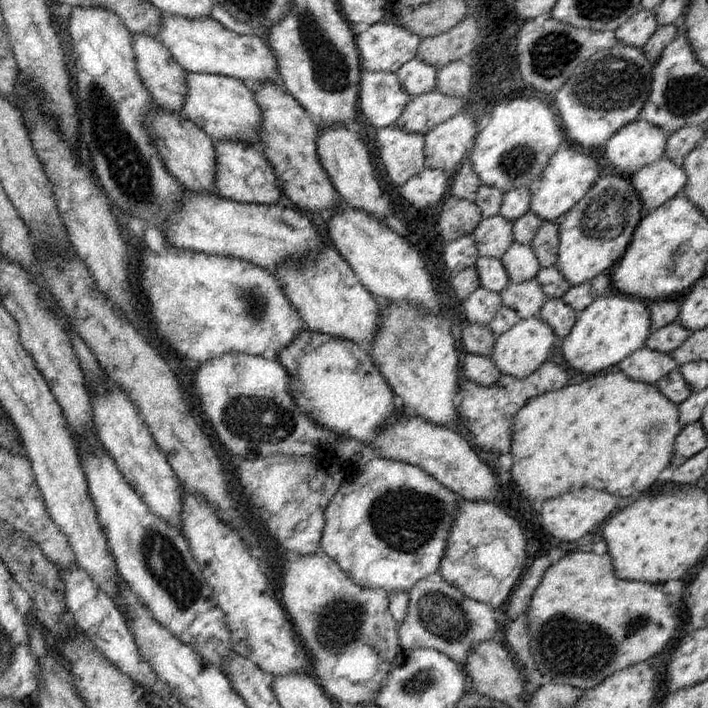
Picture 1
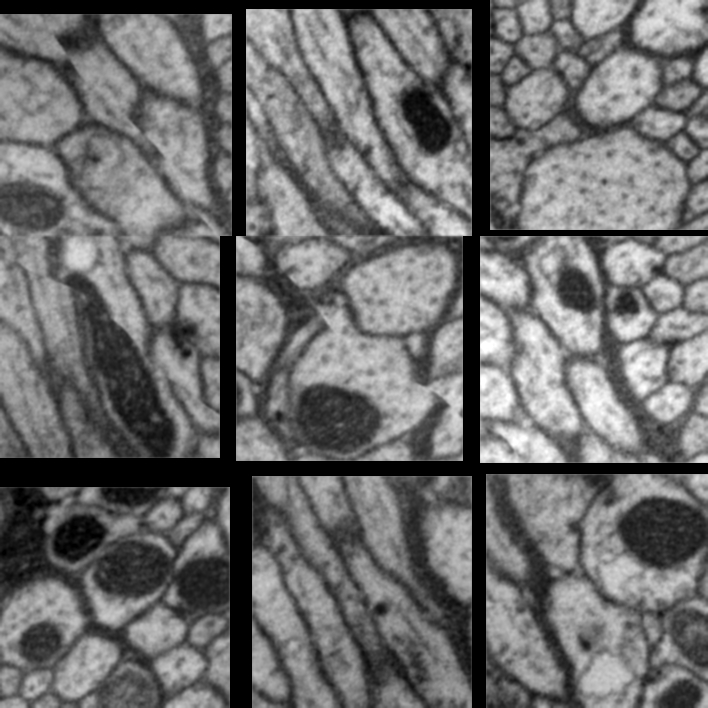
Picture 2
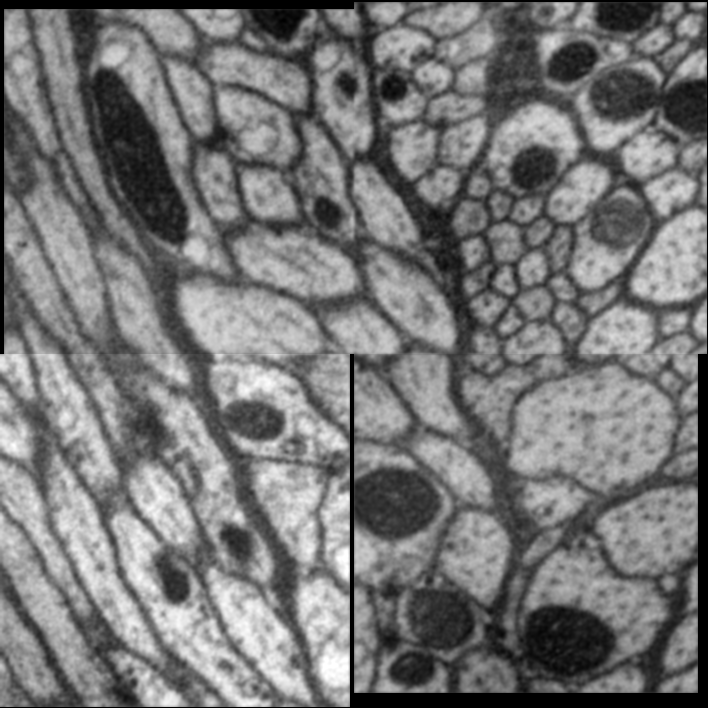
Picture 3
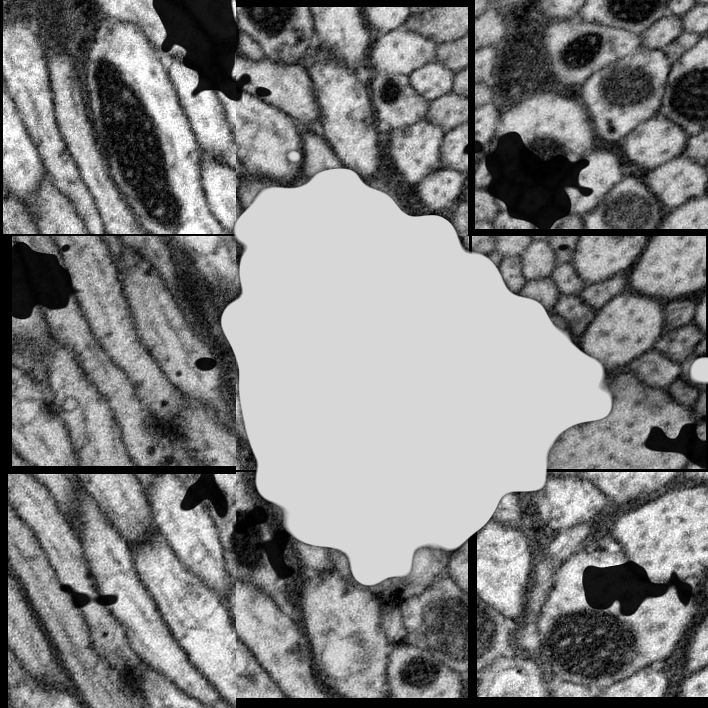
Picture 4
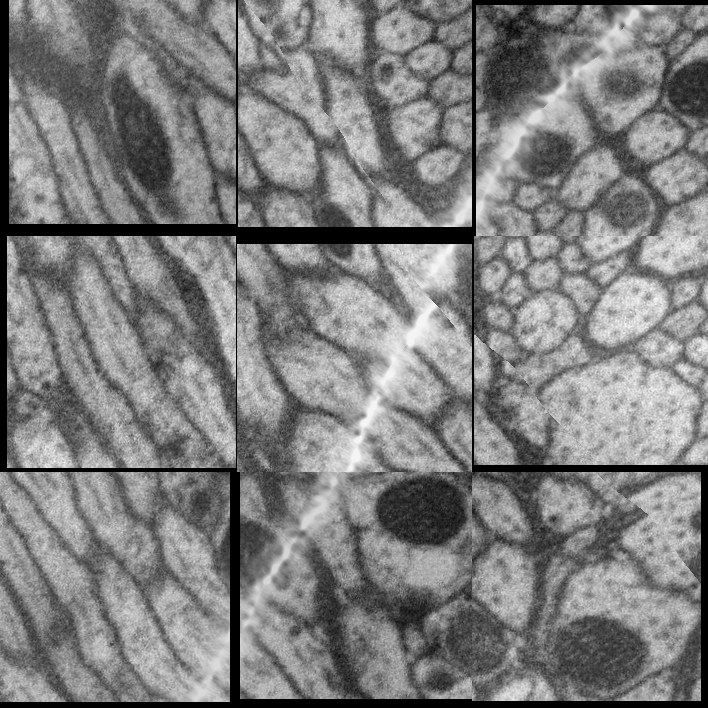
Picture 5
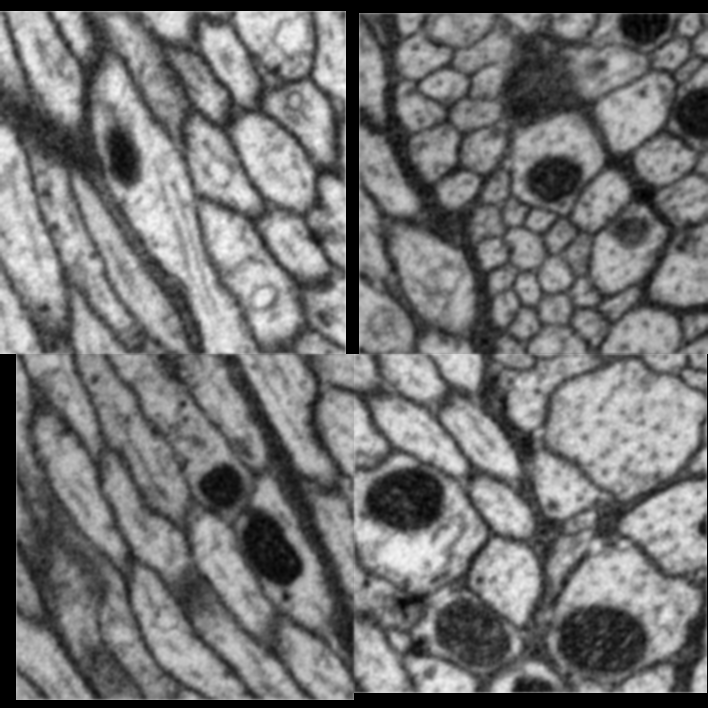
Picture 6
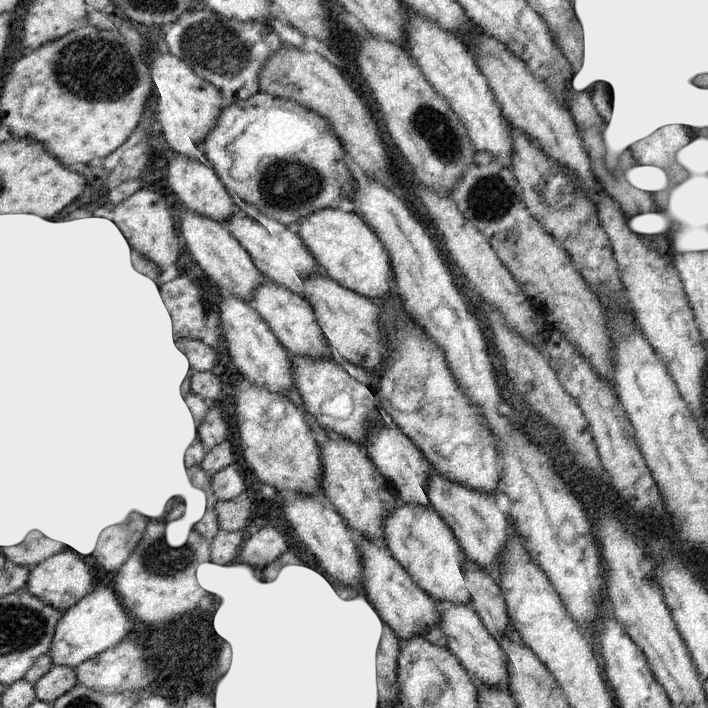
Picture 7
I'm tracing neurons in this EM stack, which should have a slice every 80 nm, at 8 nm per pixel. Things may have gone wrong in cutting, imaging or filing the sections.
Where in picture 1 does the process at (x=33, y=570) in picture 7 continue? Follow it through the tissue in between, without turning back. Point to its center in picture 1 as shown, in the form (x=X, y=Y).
(x=639, y=144)

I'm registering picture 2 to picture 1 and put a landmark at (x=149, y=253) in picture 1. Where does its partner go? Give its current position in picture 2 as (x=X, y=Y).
(x=416, y=495)

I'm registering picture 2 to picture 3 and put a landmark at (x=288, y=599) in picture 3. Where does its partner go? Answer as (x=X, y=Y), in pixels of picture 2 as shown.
(x=553, y=612)

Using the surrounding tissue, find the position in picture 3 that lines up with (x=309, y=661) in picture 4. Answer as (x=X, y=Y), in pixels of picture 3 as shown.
(x=310, y=671)

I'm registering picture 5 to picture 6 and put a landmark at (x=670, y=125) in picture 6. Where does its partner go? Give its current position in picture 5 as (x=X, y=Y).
(x=664, y=101)

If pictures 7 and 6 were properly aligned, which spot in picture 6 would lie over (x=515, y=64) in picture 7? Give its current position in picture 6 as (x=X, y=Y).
(x=195, y=622)

